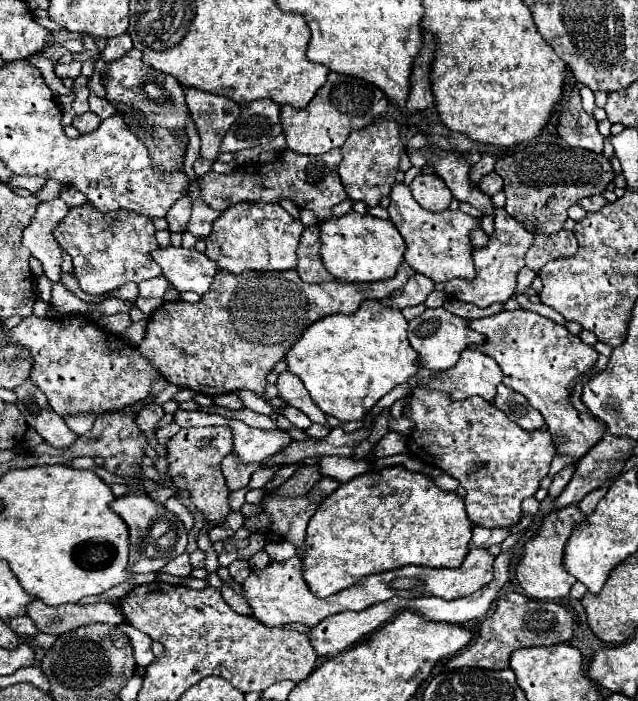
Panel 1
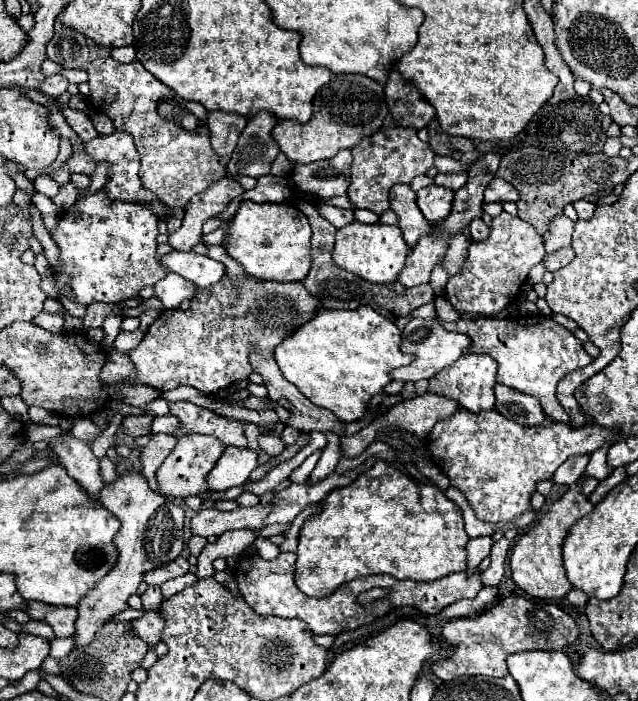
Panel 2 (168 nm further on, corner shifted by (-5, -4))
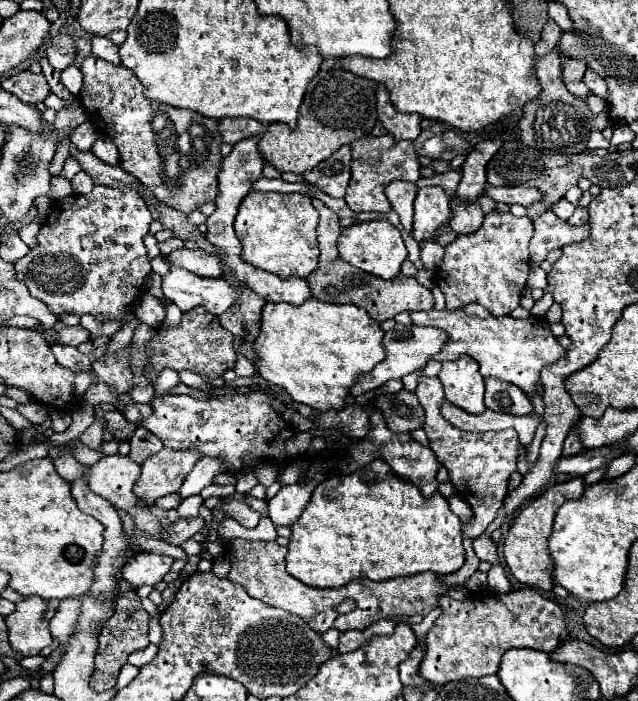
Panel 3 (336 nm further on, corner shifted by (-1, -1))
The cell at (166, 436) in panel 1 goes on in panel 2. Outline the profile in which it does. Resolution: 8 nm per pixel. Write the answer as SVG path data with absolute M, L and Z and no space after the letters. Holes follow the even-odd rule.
M152 434L150 442L140 450L142 474L148 478L150 486L156 486L156 470L164 462L164 458L174 450L176 438L170 434Z

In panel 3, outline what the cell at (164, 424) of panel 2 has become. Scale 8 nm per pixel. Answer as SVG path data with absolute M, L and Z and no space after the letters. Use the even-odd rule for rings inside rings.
M138 403L126 405L126 407L122 409L122 415L124 415L130 423L140 423L142 417L148 417L148 415L150 415L150 405L138 405Z

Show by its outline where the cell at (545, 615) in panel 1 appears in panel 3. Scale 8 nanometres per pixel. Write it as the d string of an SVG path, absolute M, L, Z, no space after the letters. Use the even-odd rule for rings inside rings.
M530 587L510 593L478 591L464 601L442 595L438 605L442 613L428 633L428 653L420 665L420 677L436 685L464 677L494 675L508 649L528 647L552 653L560 645L562 631L566 629L562 609Z

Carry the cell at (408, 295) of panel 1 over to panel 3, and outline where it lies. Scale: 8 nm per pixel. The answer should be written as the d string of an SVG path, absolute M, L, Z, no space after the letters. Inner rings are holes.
M312 199L314 209L320 215L320 223L318 223L318 245L320 245L320 261L318 261L318 269L306 279L310 289L312 289L312 297L324 303L354 303L362 309L366 309L370 313L370 317L376 323L394 319L398 313L402 311L424 311L424 309L432 309L434 307L434 297L430 293L430 289L422 287L414 277L394 277L390 281L384 281L380 277L374 277L366 271L354 269L348 263L342 263L338 257L338 235L340 235L340 221L338 215L328 209L320 199Z

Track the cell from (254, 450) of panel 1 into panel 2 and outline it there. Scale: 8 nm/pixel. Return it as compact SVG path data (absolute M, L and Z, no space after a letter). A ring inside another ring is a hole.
M228 446L212 468L208 480L208 488L214 492L228 490L232 486L240 486L248 480L252 470L258 466L258 452L250 448L236 448Z

